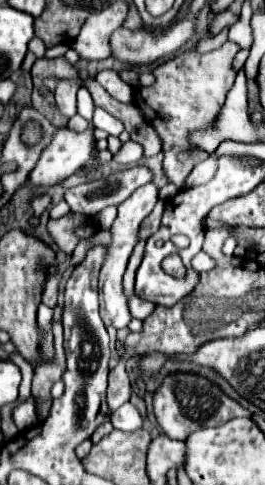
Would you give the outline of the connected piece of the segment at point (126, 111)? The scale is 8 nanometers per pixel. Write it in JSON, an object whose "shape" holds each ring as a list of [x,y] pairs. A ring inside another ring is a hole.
{"shape":[[[87,75],[87,77],[83,79],[83,85],[85,85],[85,89],[91,93],[95,107],[105,109],[107,113],[111,113],[113,117],[117,117],[117,119],[125,125],[125,129],[127,129],[127,133],[131,135],[131,139],[137,141],[137,143],[143,147],[143,155],[145,155],[145,157],[153,157],[153,155],[157,155],[157,153],[161,151],[161,139],[159,139],[159,135],[155,133],[155,129],[145,121],[145,117],[143,117],[143,113],[139,111],[139,107],[135,107],[133,103],[127,105],[127,103],[121,103],[121,101],[113,99],[113,97],[95,81],[93,75]]]}

